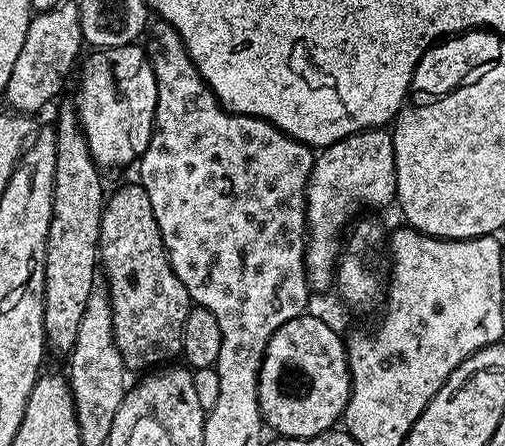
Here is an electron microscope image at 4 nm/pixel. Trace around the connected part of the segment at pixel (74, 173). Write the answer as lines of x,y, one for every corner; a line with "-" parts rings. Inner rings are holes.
73,104
58,109
56,131
56,179
52,223
48,227
46,248
46,278
44,279
44,331
46,343
62,355
69,354
76,343
76,331
80,331
80,319
84,319
84,307
88,307
88,295
96,284
94,268
100,265
98,240
100,219
104,204
100,166
88,151
86,136
78,121
78,111

